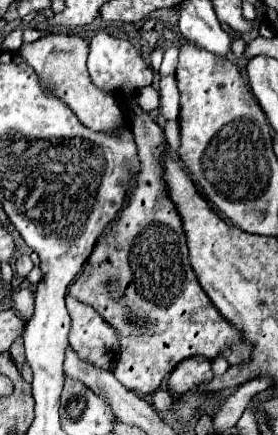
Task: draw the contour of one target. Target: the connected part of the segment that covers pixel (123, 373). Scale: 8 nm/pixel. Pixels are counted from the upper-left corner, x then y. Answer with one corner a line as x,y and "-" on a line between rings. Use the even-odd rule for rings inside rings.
129,99
129,105
131,131
135,133
141,159
137,187
119,221
97,241
83,271
71,283
69,295
97,309
97,313
119,331
121,359
113,375
129,391
149,395
183,359
201,355
211,361
211,357
221,355
229,343
235,345
227,353
229,365
247,363
251,357
251,341
245,341
243,333
217,311
199,285
189,263
181,215
165,185
163,157
169,153
165,131
151,115
141,111
137,101

